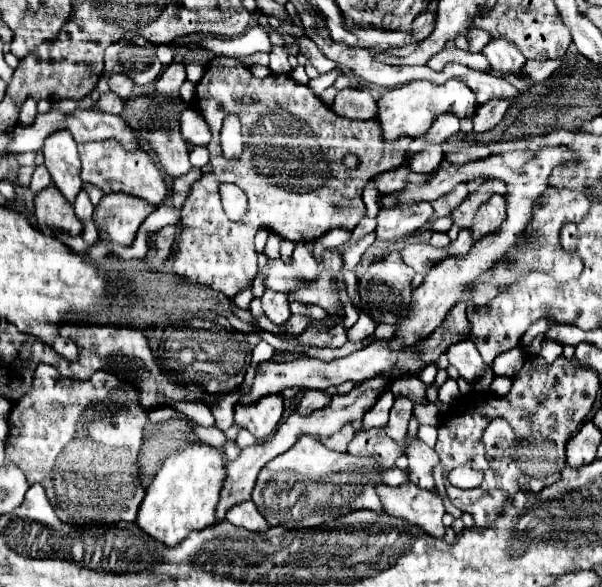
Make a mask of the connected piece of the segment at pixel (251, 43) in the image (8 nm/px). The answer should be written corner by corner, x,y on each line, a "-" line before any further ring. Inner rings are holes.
257,26
247,30
245,34
237,36
237,38
219,38
219,36
205,36
201,38
199,46
211,50
215,56
231,56
231,58
239,58
239,56
249,56
253,52
271,52
271,40
265,28

